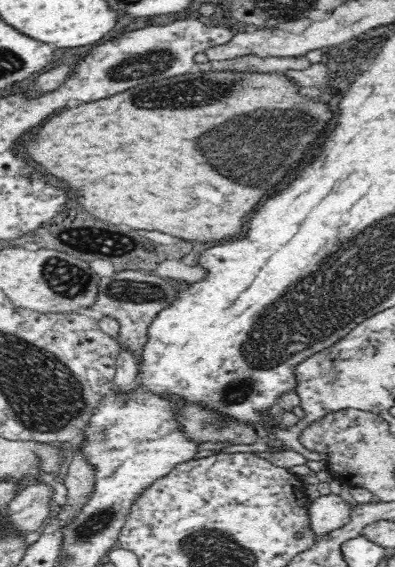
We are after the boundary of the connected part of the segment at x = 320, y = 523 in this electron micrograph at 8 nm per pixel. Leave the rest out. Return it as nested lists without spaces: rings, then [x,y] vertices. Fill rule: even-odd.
[[[334,494],[309,500],[306,504],[308,529],[314,537],[314,542],[319,541],[329,532],[336,531],[348,524],[350,507],[351,505],[346,500],[342,500],[340,496],[334,496]]]

